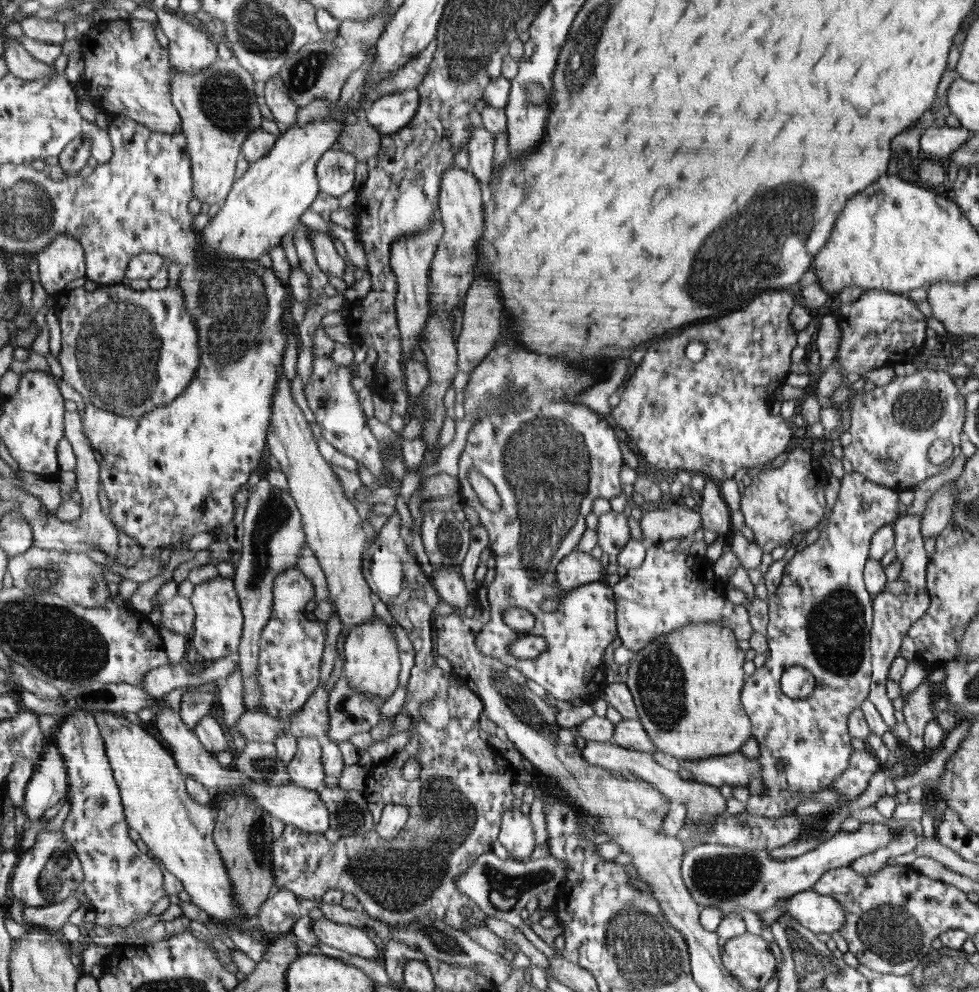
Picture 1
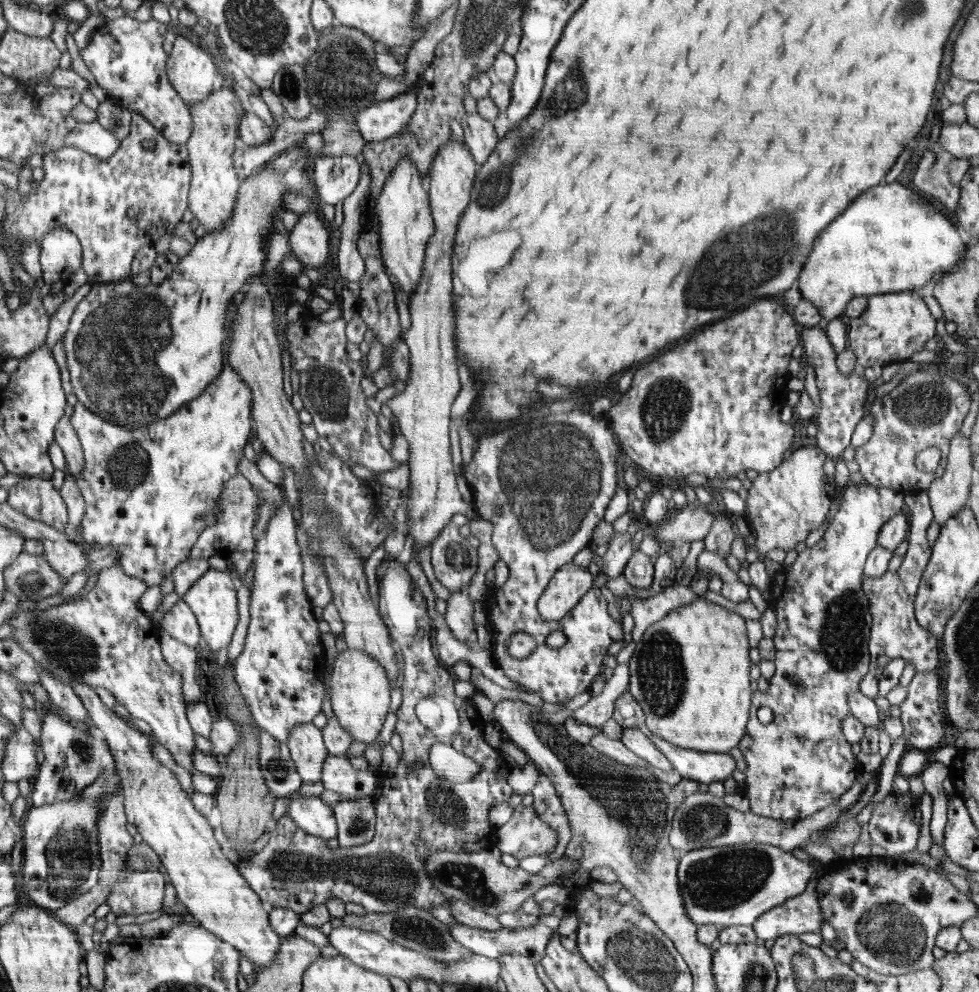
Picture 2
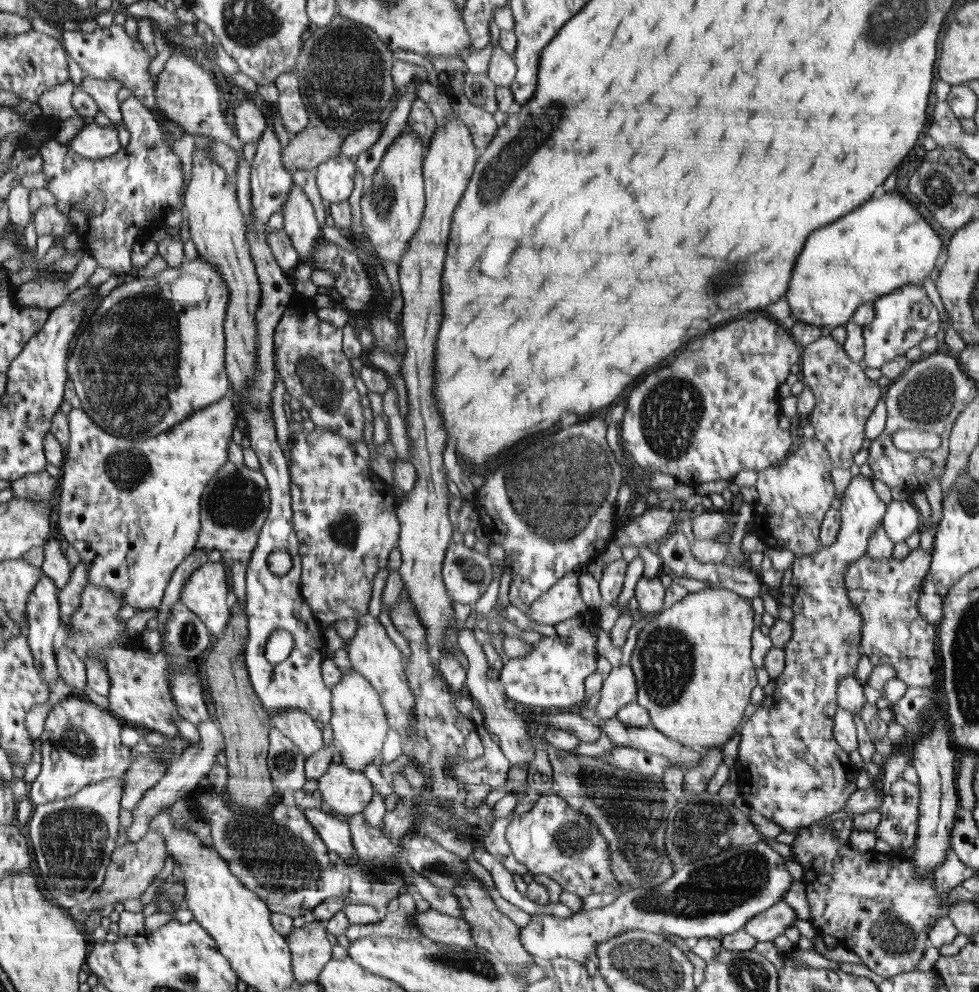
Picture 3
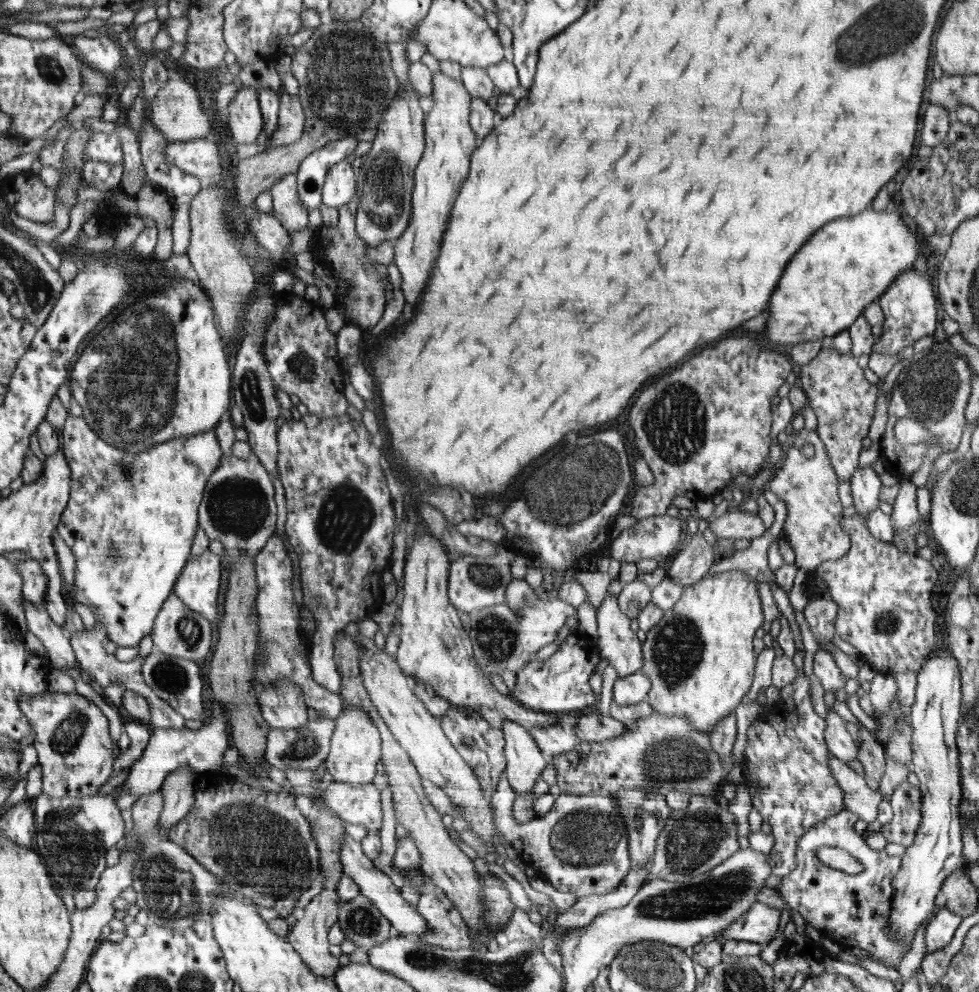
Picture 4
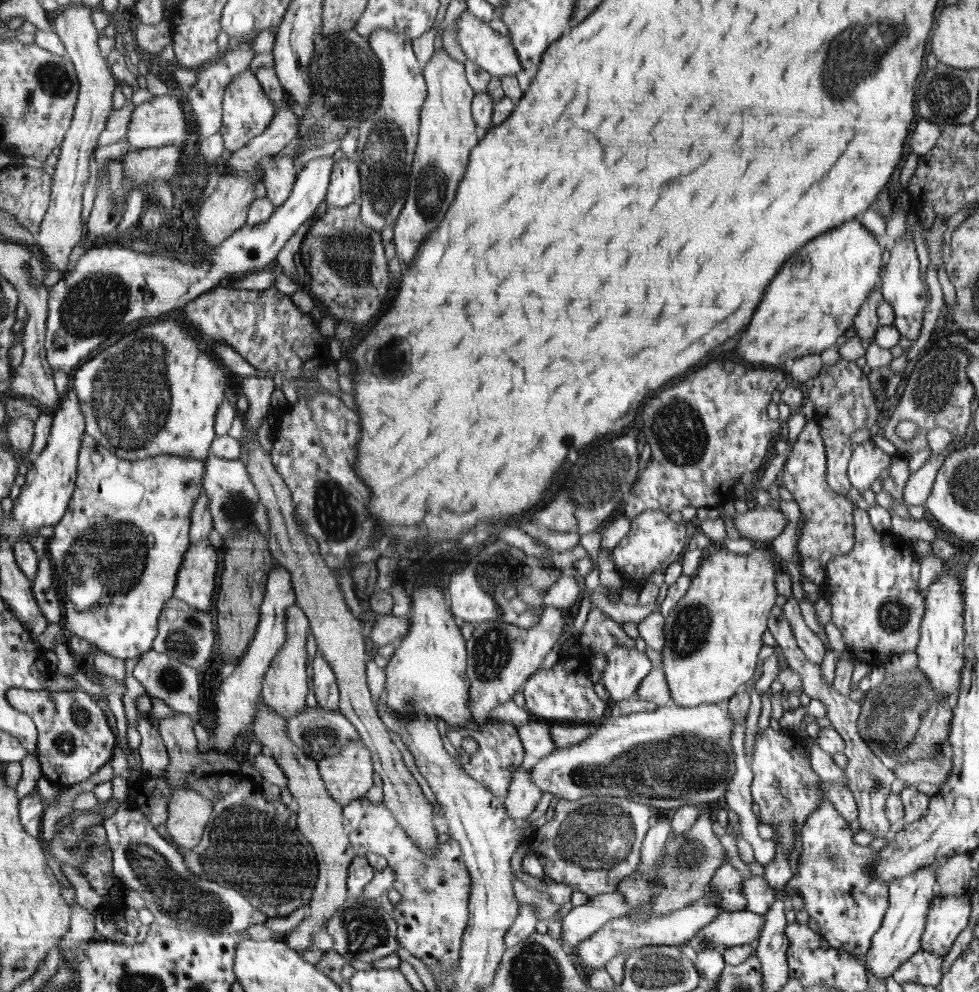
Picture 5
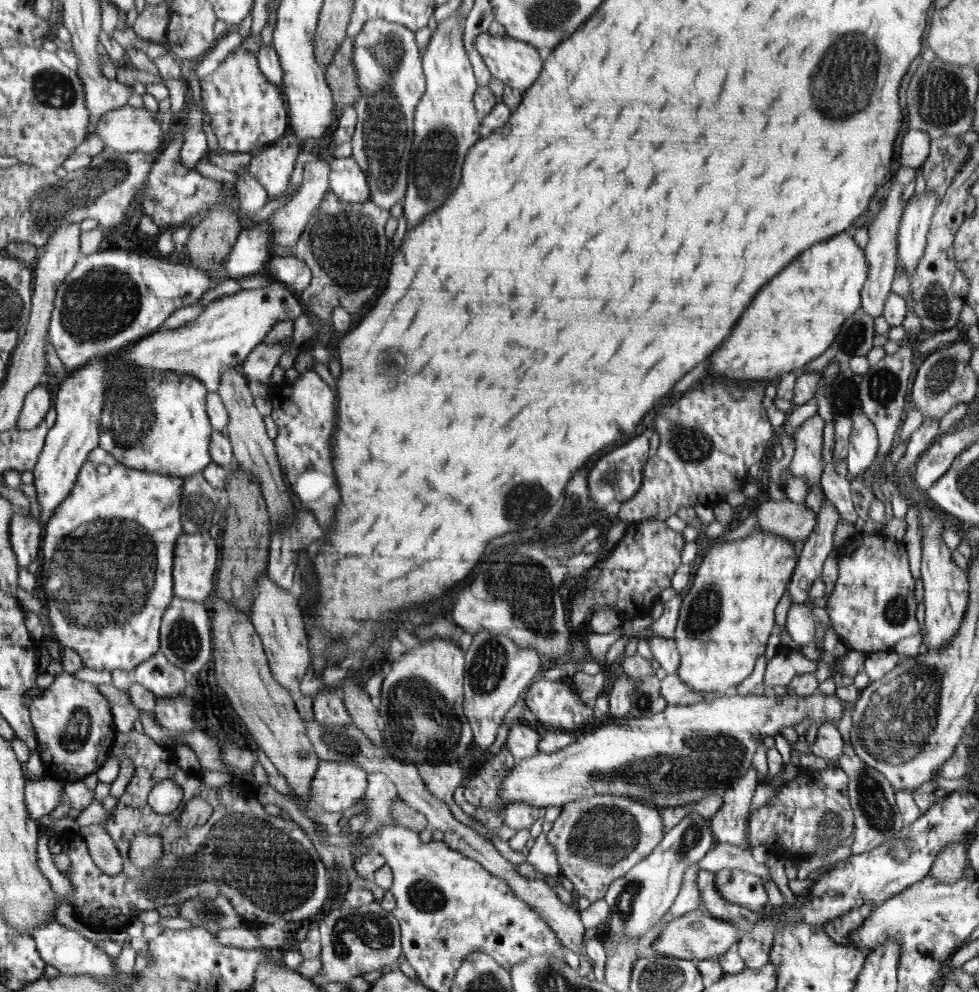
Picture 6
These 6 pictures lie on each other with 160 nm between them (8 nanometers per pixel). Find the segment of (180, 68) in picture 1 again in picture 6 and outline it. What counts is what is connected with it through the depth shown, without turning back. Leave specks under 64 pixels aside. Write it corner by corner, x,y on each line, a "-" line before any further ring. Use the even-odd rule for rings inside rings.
126,105
107,112
97,124
97,132
105,144
105,148
121,153
152,153
162,144
162,124
153,113
146,107
135,108

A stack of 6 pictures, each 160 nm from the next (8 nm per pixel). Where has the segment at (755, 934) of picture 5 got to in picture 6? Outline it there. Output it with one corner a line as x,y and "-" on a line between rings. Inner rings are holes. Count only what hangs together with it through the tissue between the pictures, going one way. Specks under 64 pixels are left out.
702,909
686,912
686,915
671,921
662,929
662,933
656,937
650,948
657,955
664,955
664,958
678,958
678,960
698,960
700,962
710,959
718,959
720,955
735,948
741,933
736,926
726,919
716,919
706,916

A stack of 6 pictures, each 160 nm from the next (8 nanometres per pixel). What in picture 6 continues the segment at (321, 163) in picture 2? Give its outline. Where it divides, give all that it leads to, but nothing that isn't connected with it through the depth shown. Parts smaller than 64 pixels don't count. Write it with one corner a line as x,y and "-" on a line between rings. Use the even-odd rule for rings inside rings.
334,157
330,163
329,190
340,200
363,203
370,198
368,177
352,157

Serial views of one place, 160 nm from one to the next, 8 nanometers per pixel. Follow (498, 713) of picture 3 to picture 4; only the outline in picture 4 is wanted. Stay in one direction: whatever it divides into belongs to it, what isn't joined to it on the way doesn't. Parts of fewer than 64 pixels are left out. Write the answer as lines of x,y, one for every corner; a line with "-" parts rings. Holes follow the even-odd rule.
506,719
501,726
507,760
505,775
513,792
526,795
532,790
536,778
544,770
548,758
538,748
529,731
513,720

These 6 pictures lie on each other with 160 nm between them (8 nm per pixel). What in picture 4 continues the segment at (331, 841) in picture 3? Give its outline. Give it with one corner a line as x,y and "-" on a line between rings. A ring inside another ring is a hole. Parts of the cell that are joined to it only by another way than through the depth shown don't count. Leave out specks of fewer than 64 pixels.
347,832
343,838
339,852
341,852
341,863
344,874
347,874
358,885
360,894
370,899
372,904
376,906
376,909
390,922
393,932
418,938
428,931
426,920
416,912
416,909
412,905
402,898
399,888
394,885
388,875
376,868
373,861
363,853
361,843
350,837

